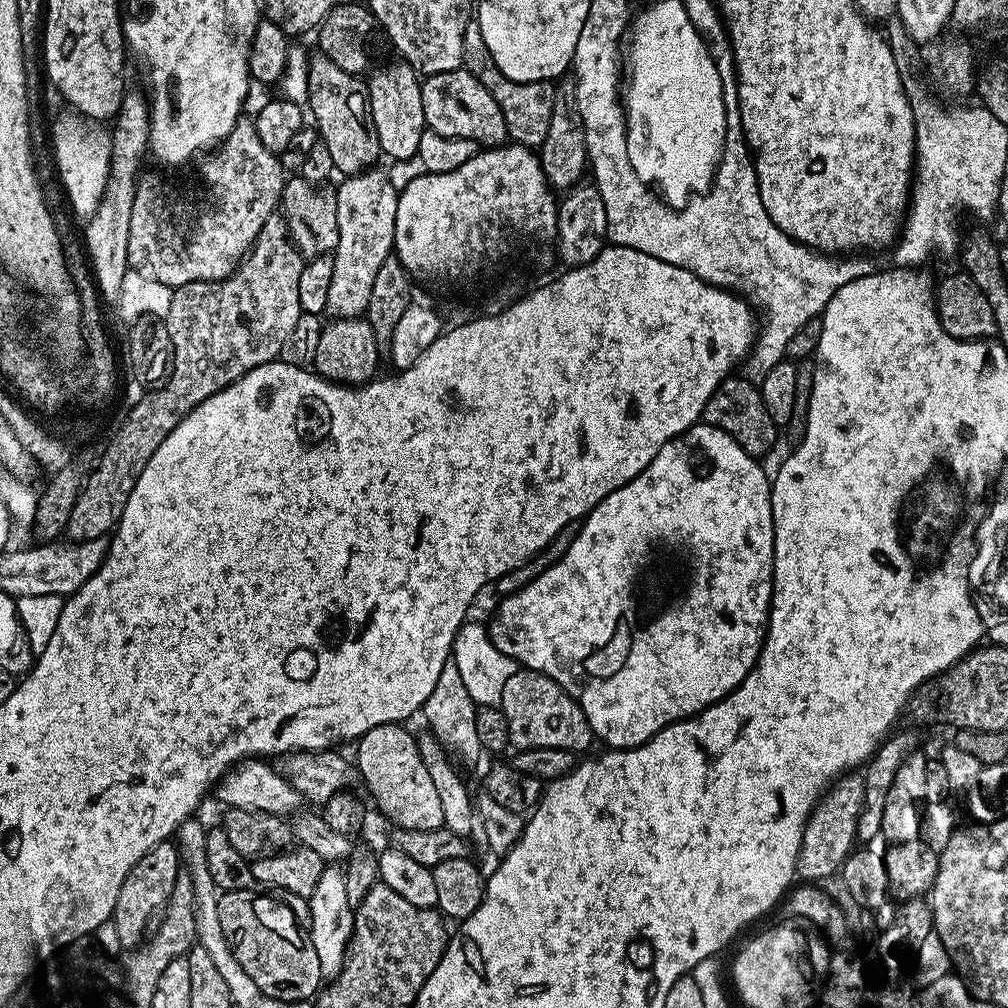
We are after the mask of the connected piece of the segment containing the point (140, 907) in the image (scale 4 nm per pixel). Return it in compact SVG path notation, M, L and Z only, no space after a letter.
M172 842L154 846L150 850L146 850L146 854L142 854L142 858L138 858L138 862L132 867L130 874L126 874L126 882L122 882L122 890L118 890L118 902L114 906L110 921L118 930L118 942L121 949L135 949L145 939L146 933L153 923L152 915L156 911L159 913L167 905L170 894L174 890L174 878L178 878L180 871L182 871L181 849Z

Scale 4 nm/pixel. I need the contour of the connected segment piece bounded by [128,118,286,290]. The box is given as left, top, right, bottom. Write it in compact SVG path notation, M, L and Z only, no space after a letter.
M242 118L224 139L224 143L199 161L200 176L204 179L201 205L195 204L188 196L172 192L171 186L162 177L141 175L130 214L129 269L136 271L137 268L144 278L157 280L173 290L190 282L224 280L232 275L252 251L252 243L258 238L262 226L266 226L266 218L270 218L281 207L286 173L280 160L277 153L262 144L255 123Z

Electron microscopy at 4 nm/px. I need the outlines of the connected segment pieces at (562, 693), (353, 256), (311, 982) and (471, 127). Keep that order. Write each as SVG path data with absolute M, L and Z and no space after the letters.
M518 670L511 674L498 707L506 716L513 749L539 750L542 746L550 746L554 750L584 754L594 744L592 727L586 722L580 703L558 681L541 672Z
M373 166L366 172L360 172L356 176L350 176L341 179L340 188L335 189L336 201L338 202L338 246L335 252L331 253L334 262L334 278L330 278L330 291L326 294L326 313L329 317L341 320L342 318L354 318L355 316L363 317L368 310L370 302L370 290L374 287L374 278L378 275L378 269L382 267L382 262L393 255L394 252L394 226L396 225L396 215L398 214L398 188L392 185L392 180L384 172L379 172L379 167Z
M250 890L221 891L218 922L222 922L222 934L226 934L238 966L254 978L261 997L269 996L282 1002L312 1000L322 987L318 954L314 954L312 941L300 930L290 908L283 903L275 904L266 895Z
M467 68L425 75L420 89L424 122L431 131L446 138L475 140L480 146L499 146L509 139L498 102L494 102L490 90L486 90L486 86L482 86L482 82L478 82Z

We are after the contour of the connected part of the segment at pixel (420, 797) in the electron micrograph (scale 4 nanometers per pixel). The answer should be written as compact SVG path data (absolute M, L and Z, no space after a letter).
M403 723L399 724L383 724L382 726L374 726L374 730L370 730L366 735L360 737L358 743L355 745L356 748L356 760L354 756L354 764L358 769L358 776L368 783L369 788L372 790L373 796L376 798L377 802L380 803L380 808L385 814L394 821L394 824L399 828L410 829L410 830L432 830L443 827L444 819L442 818L442 798L438 798L438 790L434 787L434 782L430 778L430 770L426 770L426 762L422 762L420 757L420 745L418 743L417 737L411 736L407 732L405 725Z

